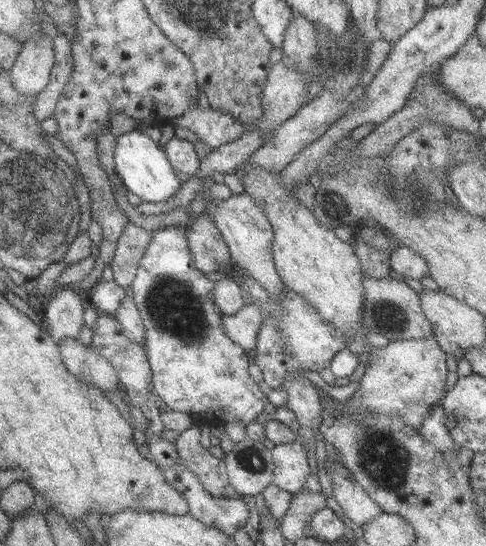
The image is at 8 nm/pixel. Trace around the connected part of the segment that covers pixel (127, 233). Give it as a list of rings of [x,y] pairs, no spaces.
[[[135,225],[125,227],[110,264],[117,285],[125,289],[131,287],[150,242],[151,232]]]

